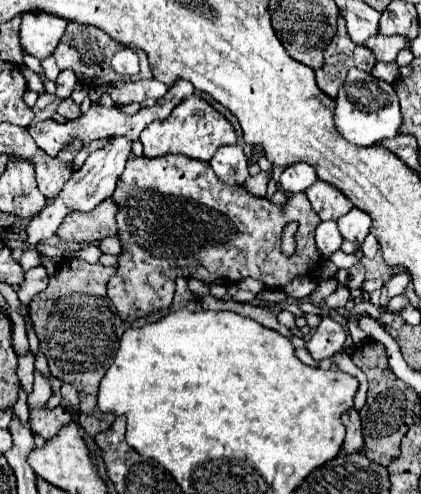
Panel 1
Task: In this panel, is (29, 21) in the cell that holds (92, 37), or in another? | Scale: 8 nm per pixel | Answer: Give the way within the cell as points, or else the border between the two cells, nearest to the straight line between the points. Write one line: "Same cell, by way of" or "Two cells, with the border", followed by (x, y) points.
Two cells, with the border (53, 56), (54, 52), (56, 51), (57, 45), (60, 44), (60, 40), (64, 37), (64, 32), (68, 27), (68, 22)

